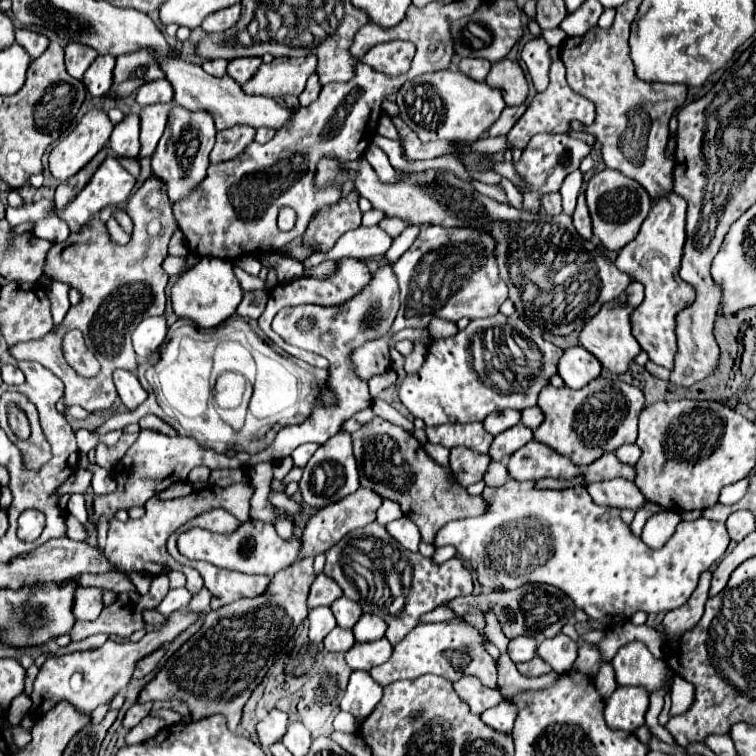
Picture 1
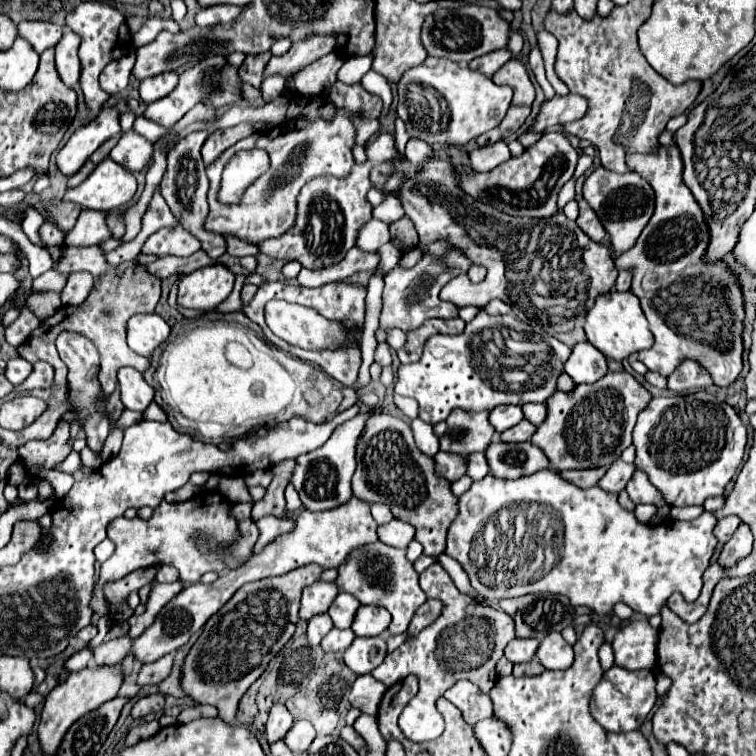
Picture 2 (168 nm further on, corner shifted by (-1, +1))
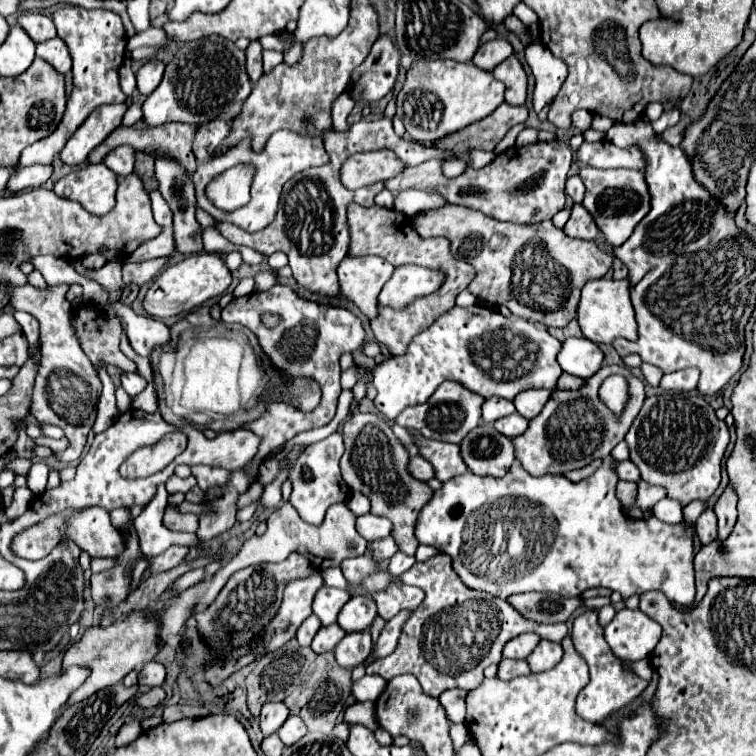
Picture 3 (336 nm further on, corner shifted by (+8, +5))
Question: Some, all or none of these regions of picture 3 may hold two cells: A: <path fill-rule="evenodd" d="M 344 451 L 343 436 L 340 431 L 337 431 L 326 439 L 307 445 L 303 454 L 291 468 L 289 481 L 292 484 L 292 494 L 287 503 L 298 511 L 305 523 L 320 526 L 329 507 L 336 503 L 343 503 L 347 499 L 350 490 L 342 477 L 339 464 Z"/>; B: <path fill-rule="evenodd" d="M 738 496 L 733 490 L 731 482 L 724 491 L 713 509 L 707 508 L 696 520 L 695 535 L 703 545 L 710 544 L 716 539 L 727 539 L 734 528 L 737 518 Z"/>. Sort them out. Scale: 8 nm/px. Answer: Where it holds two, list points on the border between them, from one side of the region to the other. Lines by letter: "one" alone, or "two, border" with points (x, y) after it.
A: one
B: two, border (713, 509), (716, 518), (717, 538)

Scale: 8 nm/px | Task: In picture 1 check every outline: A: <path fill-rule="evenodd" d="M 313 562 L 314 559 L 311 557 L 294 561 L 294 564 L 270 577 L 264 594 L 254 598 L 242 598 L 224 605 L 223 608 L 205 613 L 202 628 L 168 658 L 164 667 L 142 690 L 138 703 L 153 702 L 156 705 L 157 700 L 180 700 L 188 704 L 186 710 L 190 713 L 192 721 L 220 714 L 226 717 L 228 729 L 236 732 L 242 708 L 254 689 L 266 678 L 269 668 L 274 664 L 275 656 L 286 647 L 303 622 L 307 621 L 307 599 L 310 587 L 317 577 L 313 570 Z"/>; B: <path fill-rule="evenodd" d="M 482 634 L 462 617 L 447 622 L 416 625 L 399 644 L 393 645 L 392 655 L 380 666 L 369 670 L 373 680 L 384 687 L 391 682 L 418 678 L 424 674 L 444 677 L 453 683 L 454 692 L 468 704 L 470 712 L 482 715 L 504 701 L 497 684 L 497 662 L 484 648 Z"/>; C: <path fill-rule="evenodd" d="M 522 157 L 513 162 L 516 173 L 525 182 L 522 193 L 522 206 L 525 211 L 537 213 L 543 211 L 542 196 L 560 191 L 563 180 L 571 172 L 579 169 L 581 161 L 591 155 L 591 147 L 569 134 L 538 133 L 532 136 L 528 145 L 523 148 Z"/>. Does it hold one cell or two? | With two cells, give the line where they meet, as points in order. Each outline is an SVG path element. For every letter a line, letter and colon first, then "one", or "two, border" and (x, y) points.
A: one
B: two, border (453, 683), (462, 676), (472, 675), (485, 686), (496, 689)
C: one

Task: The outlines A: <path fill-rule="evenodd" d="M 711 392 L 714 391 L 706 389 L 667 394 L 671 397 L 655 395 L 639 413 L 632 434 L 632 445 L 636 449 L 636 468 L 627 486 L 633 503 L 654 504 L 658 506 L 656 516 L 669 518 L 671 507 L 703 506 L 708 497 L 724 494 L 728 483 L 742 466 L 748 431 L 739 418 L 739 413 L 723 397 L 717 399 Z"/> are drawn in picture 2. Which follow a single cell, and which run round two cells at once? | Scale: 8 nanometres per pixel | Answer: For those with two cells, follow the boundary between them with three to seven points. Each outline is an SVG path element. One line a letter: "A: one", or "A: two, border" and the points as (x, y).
A: two, border (636, 468), (638, 467), (646, 474), (650, 484), (671, 506)

